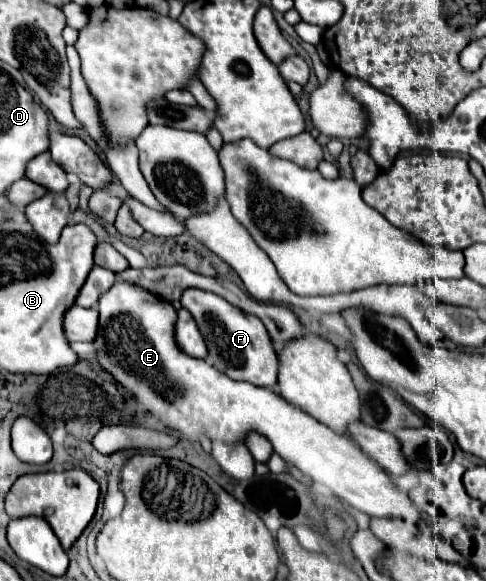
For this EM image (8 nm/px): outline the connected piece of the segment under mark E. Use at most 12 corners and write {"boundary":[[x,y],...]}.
{"boundary":[[117,278],[101,366],[169,430],[257,430],[371,518],[427,522],[373,458],[173,344],[171,302]]}

